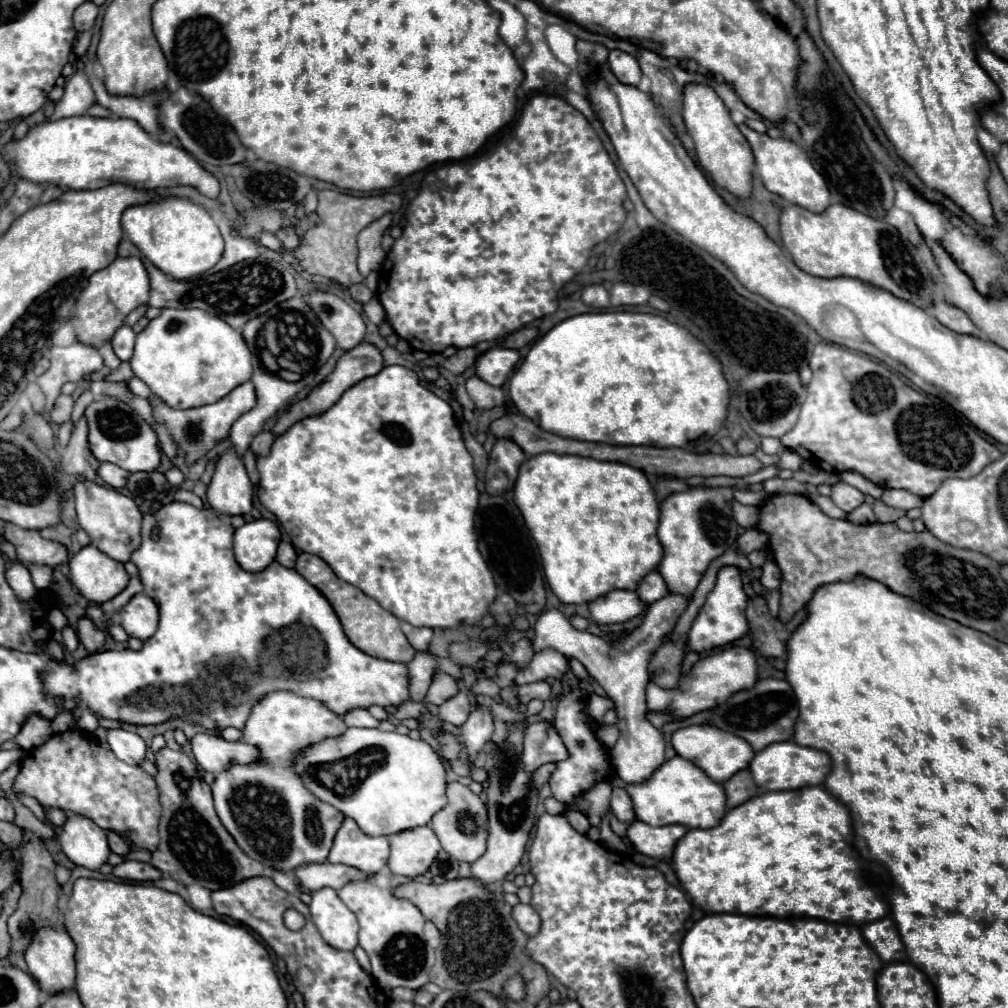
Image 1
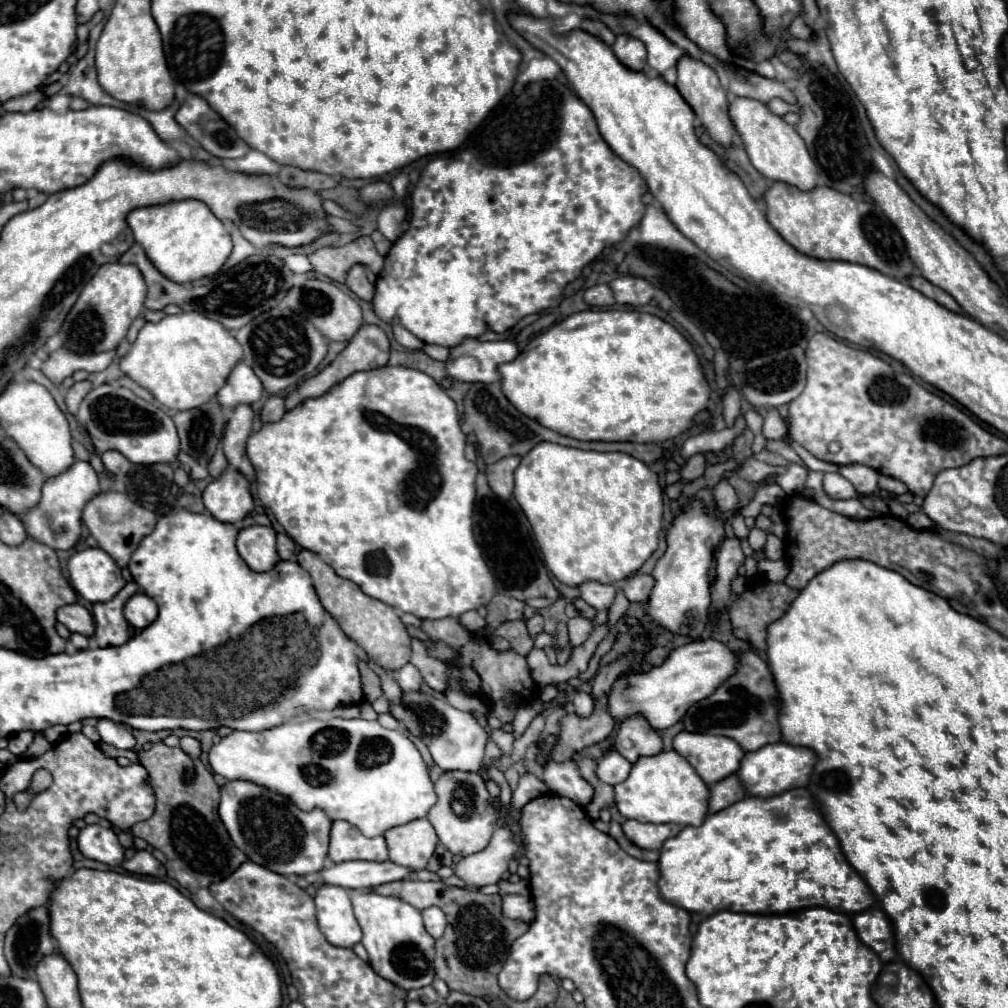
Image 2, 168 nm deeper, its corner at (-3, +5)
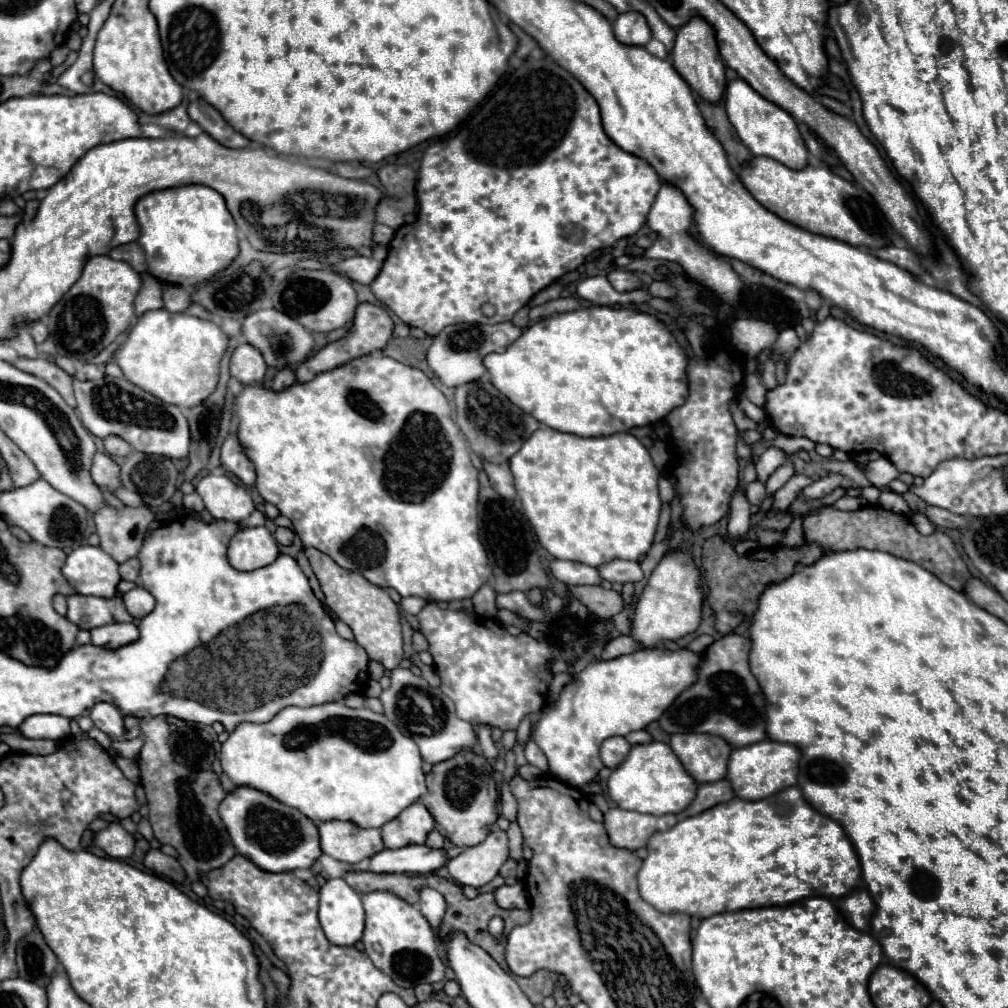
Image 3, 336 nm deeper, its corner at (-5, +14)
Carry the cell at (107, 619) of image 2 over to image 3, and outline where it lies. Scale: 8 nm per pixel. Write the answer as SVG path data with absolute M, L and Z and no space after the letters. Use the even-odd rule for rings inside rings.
M107 624L91 630L91 642L105 650L117 650L139 638L135 624Z

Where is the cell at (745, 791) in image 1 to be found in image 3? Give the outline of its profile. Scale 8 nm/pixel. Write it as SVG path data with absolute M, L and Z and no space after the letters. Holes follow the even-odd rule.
M719 780L713 784L699 784L695 800L679 814L679 820L687 818L687 816L695 816L695 814L699 814L715 804L727 802L731 798L733 798L733 790L731 790L731 784L727 780Z

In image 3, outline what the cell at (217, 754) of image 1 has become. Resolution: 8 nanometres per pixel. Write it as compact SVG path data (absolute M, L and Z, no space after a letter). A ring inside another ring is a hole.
M341 702L311 708L287 706L265 724L239 724L221 746L223 772L235 786L261 790L313 822L349 820L359 828L381 828L427 792L421 764L417 744L401 736L399 728L383 714L369 708L349 708Z

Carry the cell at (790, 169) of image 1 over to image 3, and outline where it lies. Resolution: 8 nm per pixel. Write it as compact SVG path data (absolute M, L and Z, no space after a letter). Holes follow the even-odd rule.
M735 78L727 84L725 110L727 110L729 122L737 130L737 136L753 152L753 156L769 156L793 170L807 166L807 148L799 136L797 124L791 118L791 114L787 114L777 104L765 100L745 80Z

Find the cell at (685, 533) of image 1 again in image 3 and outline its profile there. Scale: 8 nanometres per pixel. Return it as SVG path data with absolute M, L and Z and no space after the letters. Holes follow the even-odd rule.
M671 552L671 554L663 556L663 560L653 570L647 586L643 588L643 592L637 600L629 636L639 646L653 648L659 642L679 640L679 638L695 632L701 622L701 606L703 606L703 590L701 590L699 580L701 580L701 576L695 570L689 554Z

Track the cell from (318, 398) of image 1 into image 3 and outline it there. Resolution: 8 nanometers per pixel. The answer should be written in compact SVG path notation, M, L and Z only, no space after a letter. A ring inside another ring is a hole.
M369 302L359 304L357 310L355 310L355 320L353 320L351 332L349 332L345 338L323 346L315 356L311 356L309 360L305 360L305 362L295 370L297 382L309 382L309 380L313 380L317 374L327 372L327 370L333 370L333 368L337 368L337 366L349 362L351 358L359 358L359 356L369 354L369 352L373 352L373 350L383 350L385 344L389 342L391 334L393 334L393 320L391 320L391 316L385 312L385 308L375 306L375 304L369 304Z

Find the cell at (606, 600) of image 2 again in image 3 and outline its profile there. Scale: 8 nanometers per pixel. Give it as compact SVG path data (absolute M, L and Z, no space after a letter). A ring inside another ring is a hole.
M553 560L551 562L551 574L557 582L563 582L565 586L581 586L581 584L599 584L601 578L597 576L597 570L593 566L571 562L571 560Z

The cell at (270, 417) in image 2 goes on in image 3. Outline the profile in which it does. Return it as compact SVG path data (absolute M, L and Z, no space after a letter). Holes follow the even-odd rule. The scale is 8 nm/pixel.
M281 368L273 378L273 390L283 390L295 382L295 372L291 368Z

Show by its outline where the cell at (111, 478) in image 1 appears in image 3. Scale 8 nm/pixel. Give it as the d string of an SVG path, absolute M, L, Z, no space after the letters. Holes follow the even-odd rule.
M107 436L105 438L105 450L111 456L129 456L131 454L131 446L119 436Z

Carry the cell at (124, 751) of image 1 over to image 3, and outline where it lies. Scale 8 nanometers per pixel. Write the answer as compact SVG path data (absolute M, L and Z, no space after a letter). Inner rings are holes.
M97 702L97 704L91 708L89 718L91 718L93 724L95 724L99 730L103 730L107 736L121 738L121 736L125 734L123 716L121 716L121 712L119 712L113 704Z

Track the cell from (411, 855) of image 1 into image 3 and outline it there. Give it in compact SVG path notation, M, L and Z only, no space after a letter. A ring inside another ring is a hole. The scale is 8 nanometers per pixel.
M415 802L381 828L381 838L385 848L423 844L433 826L435 824L429 816L429 810L421 802Z

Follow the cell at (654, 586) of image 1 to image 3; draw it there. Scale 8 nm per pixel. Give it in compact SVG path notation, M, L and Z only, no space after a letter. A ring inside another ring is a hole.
M611 560L607 564L597 566L597 572L603 580L621 582L621 584L639 582L643 578L641 566L637 562L631 562L631 560Z

